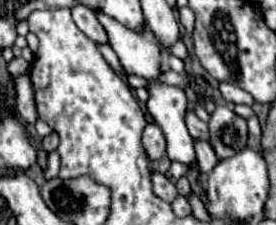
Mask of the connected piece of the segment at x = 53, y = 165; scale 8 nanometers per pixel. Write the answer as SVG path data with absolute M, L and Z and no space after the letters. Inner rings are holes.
M52 151L52 153L48 153L48 167L44 171L44 179L50 181L52 177L56 177L58 169L60 169L60 157L58 157L56 151Z

